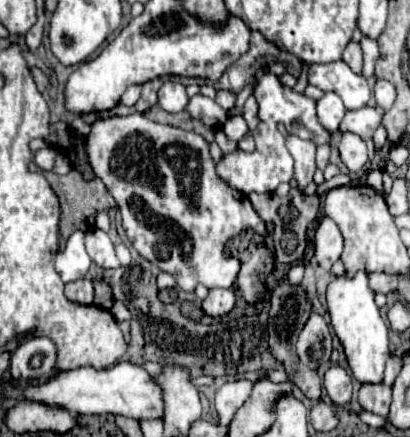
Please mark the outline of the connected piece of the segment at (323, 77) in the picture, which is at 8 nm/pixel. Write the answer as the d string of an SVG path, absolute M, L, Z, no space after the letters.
M345 61L311 65L309 83L323 91L337 93L343 99L347 109L361 109L367 105L367 101L371 97L367 79L363 75L355 73Z

